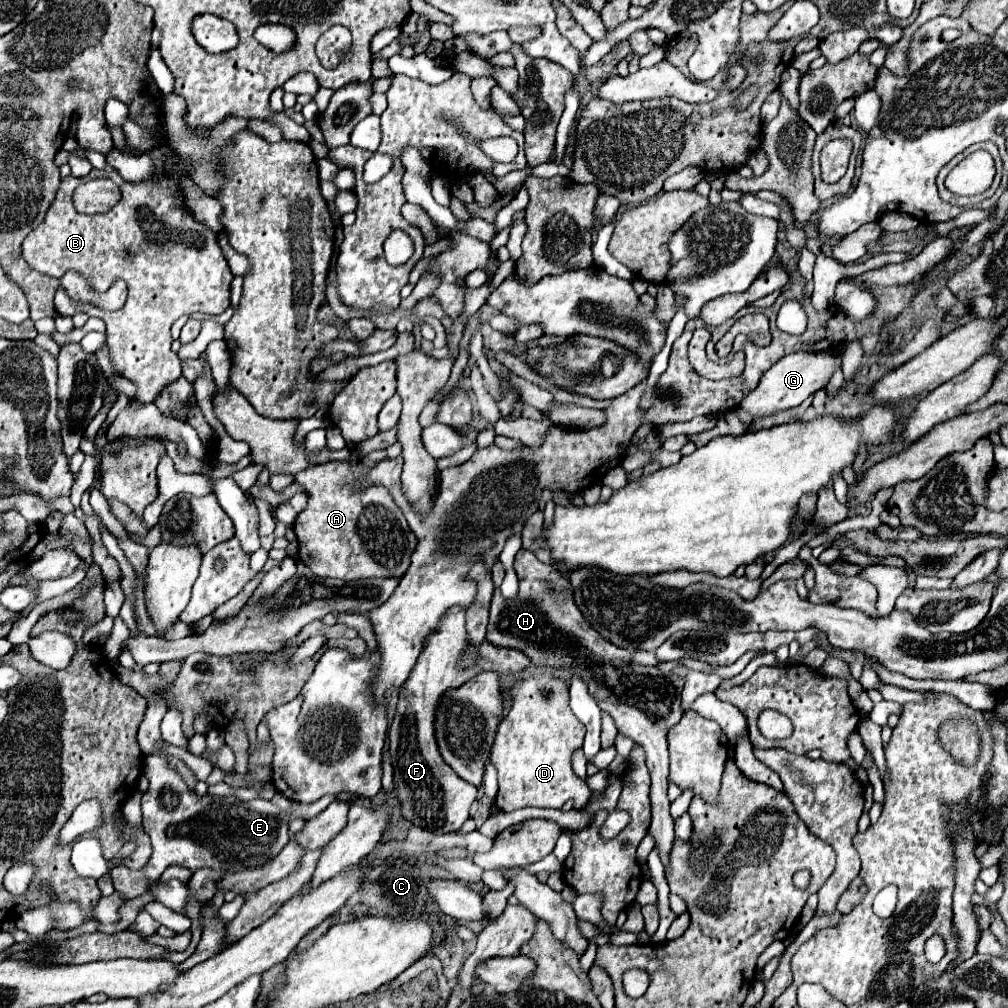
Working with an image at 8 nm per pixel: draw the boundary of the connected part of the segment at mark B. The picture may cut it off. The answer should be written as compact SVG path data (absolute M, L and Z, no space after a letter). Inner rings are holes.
M170 156L163 157L160 162L162 170L158 175L146 182L140 182L140 184L126 182L120 176L120 172L116 168L112 168L108 162L102 170L92 168L92 172L84 178L66 176L60 182L56 200L48 208L46 218L42 220L42 224L36 230L32 230L26 236L26 240L22 244L24 260L30 264L30 268L38 270L40 274L46 274L52 278L62 278L68 270L74 270L74 272L82 274L88 280L90 288L96 292L108 290L116 280L124 280L128 284L128 300L126 300L124 308L120 308L118 312L106 312L106 310L100 310L92 304L74 302L62 290L56 292L54 306L56 306L56 312L62 316L74 316L78 312L84 312L88 316L96 316L106 322L106 346L110 350L112 368L116 374L120 374L136 384L134 398L142 400L142 402L152 402L164 386L172 384L182 374L180 372L180 358L170 348L172 346L170 326L180 316L184 316L184 314L188 316L192 312L222 314L230 306L230 284L234 280L234 274L230 272L230 266L228 266L228 262L222 254L222 248L218 244L218 234L212 232L208 226L194 220L194 216L184 208L181 186L168 176L168 172L177 162L184 177L189 178L190 165L181 156L178 160L172 159ZM92 178L110 178L116 184L122 184L120 202L106 214L88 216L88 214L76 212L76 208L72 206L72 190L78 184L88 182Z

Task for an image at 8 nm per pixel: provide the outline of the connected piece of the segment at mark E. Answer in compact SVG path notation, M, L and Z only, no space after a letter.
M152 754L144 758L144 774L150 780L148 792L142 796L142 816L144 816L144 832L150 836L152 842L152 856L148 864L140 870L130 870L126 866L112 868L112 880L116 892L122 892L126 898L136 898L146 892L146 880L156 880L162 876L162 872L172 866L184 866L190 870L198 868L212 868L220 872L236 872L246 868L256 868L262 864L268 864L270 858L278 856L282 848L288 844L288 818L290 814L284 814L278 806L274 806L268 800L256 798L250 802L242 802L236 796L196 796L188 790L186 782L180 778L178 770L172 768L162 754Z

